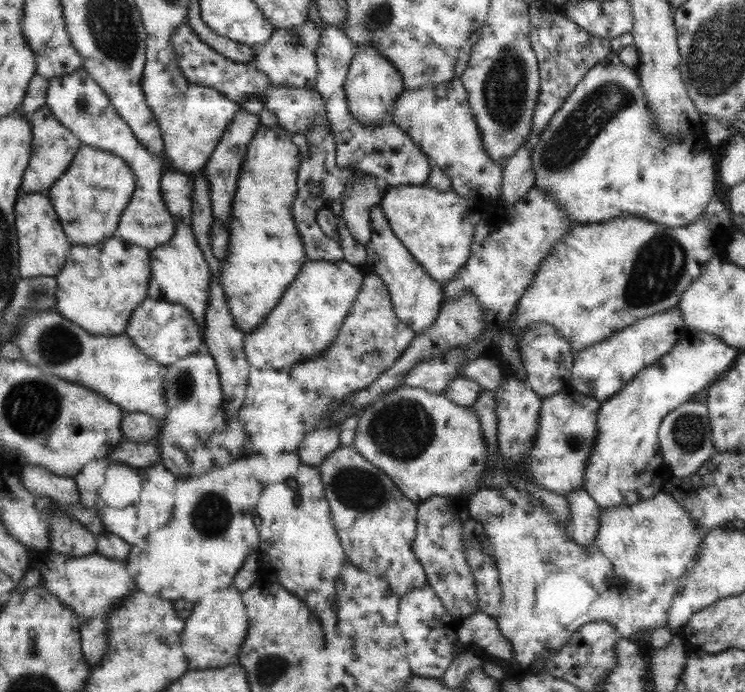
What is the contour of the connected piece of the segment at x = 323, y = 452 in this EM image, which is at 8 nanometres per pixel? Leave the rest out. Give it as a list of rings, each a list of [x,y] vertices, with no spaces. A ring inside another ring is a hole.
[[[336,427],[316,428],[304,436],[295,451],[298,458],[307,465],[317,468],[319,464],[340,446],[340,433]]]

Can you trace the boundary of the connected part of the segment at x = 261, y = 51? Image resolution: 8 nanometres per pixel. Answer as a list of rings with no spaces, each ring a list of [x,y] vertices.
[[[310,18],[304,26],[297,26],[293,30],[275,28],[272,36],[264,44],[254,48],[255,60],[252,63],[274,86],[315,89],[318,67],[314,52],[317,51],[320,37],[320,27],[316,27]]]

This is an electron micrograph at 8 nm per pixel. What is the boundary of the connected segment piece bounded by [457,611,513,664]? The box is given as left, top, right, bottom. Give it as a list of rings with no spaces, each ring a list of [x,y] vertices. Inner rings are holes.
[[[476,611],[467,616],[458,627],[457,635],[462,644],[482,650],[492,657],[513,661],[512,643],[500,632],[493,616]]]

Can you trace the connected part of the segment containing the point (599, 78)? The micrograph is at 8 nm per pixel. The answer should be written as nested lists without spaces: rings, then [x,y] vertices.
[[[616,51],[582,77],[539,135],[531,154],[535,186],[548,193],[575,223],[604,223],[633,215],[664,227],[686,227],[698,221],[713,197],[718,164],[705,133],[667,139],[656,127],[636,68],[628,68]]]

